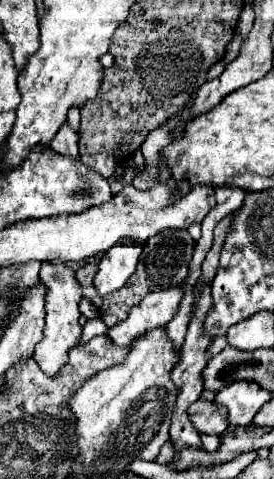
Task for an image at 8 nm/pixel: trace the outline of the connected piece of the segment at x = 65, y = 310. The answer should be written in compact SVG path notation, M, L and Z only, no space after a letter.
M51 262L41 264L41 282L47 288L47 294L45 294L47 318L45 318L45 338L35 348L35 360L47 376L55 376L59 368L67 362L67 350L77 346L81 338L79 302L83 298L83 288L81 284L77 284L79 280L75 276L75 270L67 264L51 264Z

